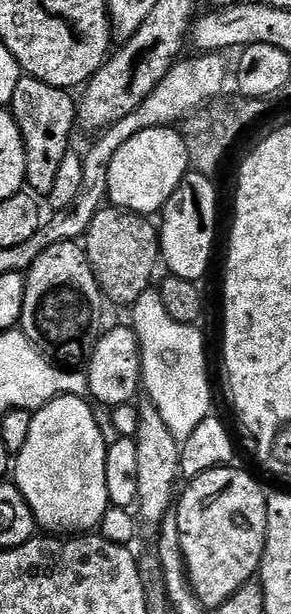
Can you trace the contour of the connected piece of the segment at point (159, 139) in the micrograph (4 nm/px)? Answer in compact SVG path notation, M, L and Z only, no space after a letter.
M168 126L141 131L115 152L104 180L108 201L114 207L144 216L166 209L169 198L186 181L185 173L191 170L185 139L175 131Z

